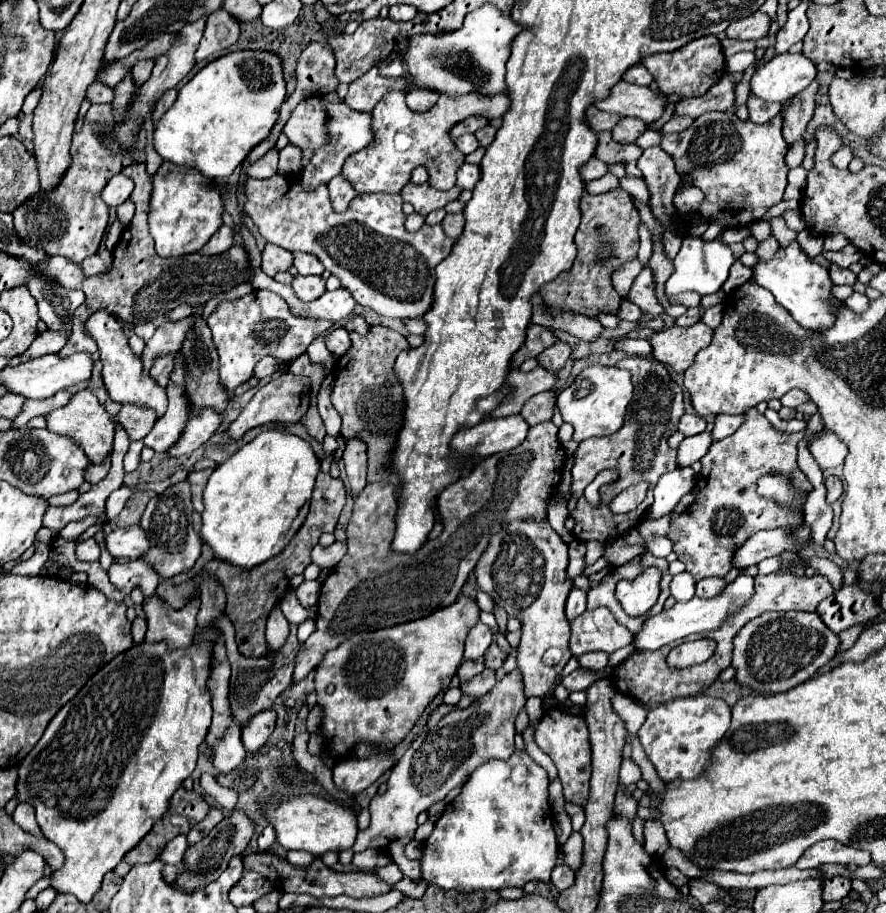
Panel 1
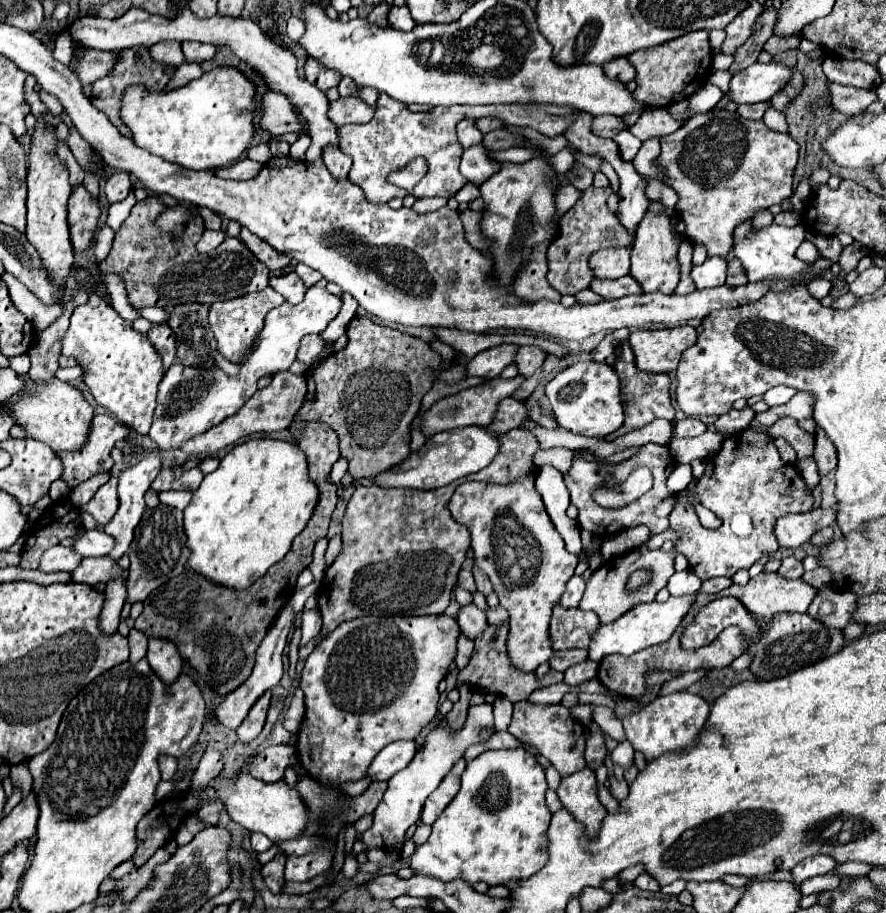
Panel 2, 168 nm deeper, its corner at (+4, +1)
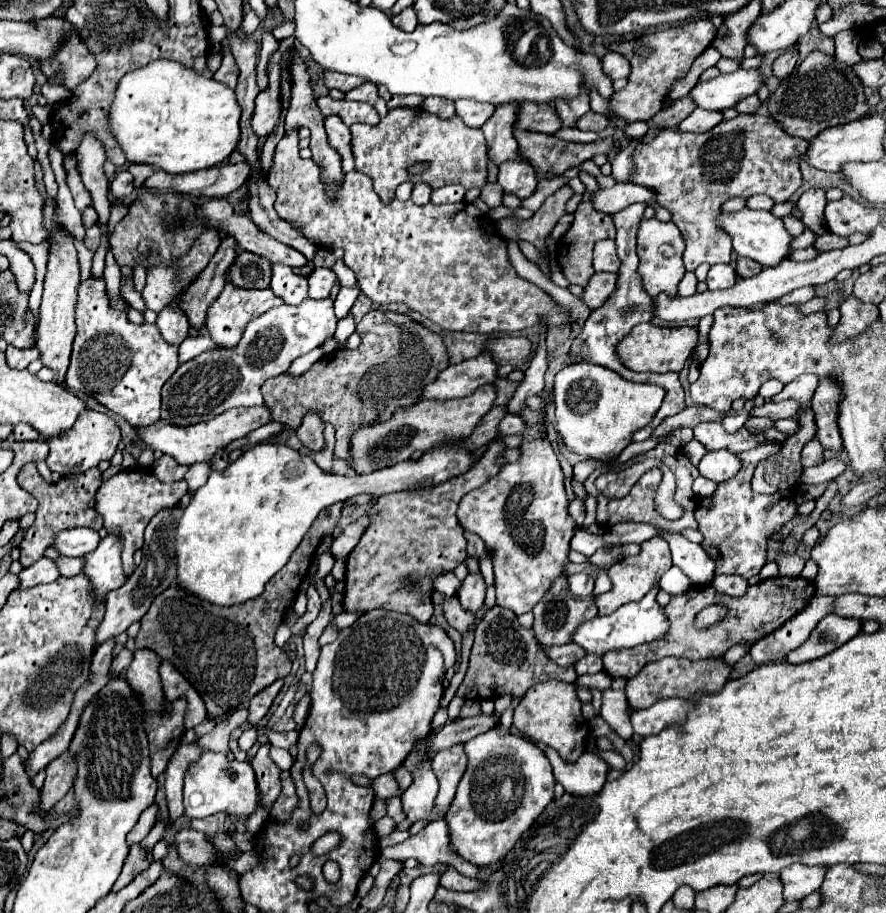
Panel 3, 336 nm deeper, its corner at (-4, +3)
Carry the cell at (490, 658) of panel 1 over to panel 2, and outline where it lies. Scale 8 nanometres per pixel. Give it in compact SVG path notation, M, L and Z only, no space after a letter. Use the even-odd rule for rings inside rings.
M487 624L485 632L481 632L481 636L477 636L477 640L475 640L475 650L473 650L469 664L463 670L459 670L455 688L459 688L461 684L469 684L469 688L473 688L477 692L497 694L497 696L503 696L511 702L521 702L521 700L527 700L533 690L543 688L543 686L551 686L551 684L557 684L563 680L563 676L553 678L555 670L549 670L543 678L537 678L535 672L521 672L519 668L515 668L509 660L509 654L507 654L507 634L509 634L509 624L503 624L503 626ZM467 672L471 672L471 674L467 676ZM477 684L481 688L477 688Z

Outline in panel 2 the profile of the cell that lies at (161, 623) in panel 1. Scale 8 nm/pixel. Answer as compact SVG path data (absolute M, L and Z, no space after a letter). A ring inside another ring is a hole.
M149 638L149 650L147 650L147 660L151 670L161 678L163 684L173 684L177 676L181 674L183 662L173 646L173 642L159 640L159 638Z

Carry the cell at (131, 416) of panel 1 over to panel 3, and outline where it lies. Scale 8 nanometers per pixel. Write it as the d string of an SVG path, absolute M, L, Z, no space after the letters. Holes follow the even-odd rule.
M85 410L85 414L81 414L77 418L77 422L73 424L73 430L69 430L69 434L49 440L51 452L47 458L47 466L51 468L51 472L57 472L61 476L83 474L89 468L97 468L99 462L111 460L117 450L119 440L121 440L121 430L111 416L107 416L103 412Z

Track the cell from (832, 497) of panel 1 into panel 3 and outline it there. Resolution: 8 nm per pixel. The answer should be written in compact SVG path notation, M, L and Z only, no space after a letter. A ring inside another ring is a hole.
M825 378L819 380L813 396L813 412L821 446L839 454L843 446L841 434L837 430L837 386L833 386L833 382L825 382Z

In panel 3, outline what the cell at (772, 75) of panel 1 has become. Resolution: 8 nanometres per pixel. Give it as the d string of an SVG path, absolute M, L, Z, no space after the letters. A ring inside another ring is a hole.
M739 68L731 74L719 74L709 82L697 82L691 96L695 104L705 110L723 110L735 106L747 96L757 94L763 84L765 76L761 70Z

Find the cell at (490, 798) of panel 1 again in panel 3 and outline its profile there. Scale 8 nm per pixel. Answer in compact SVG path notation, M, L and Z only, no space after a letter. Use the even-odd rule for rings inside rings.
M491 728L465 744L469 758L445 822L449 826L449 846L463 860L475 866L491 866L503 860L521 836L537 822L553 800L555 778L551 764L539 746L501 730ZM499 768L499 776L495 770ZM491 772L495 772L491 776Z

